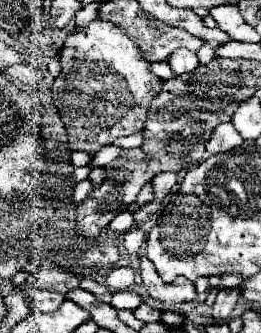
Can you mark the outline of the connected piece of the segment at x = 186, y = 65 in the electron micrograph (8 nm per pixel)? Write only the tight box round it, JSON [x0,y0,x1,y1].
[166,48,198,74]

